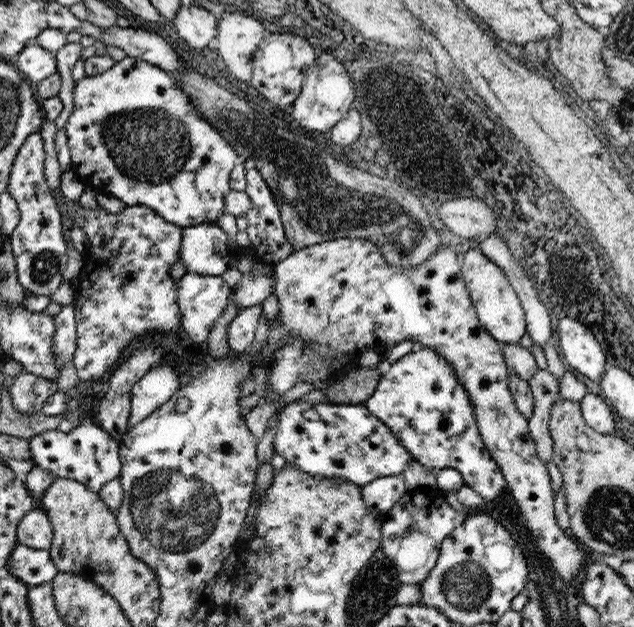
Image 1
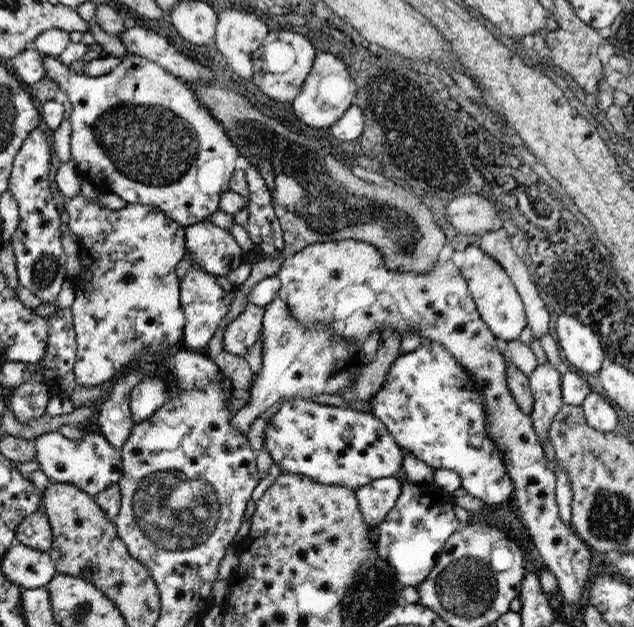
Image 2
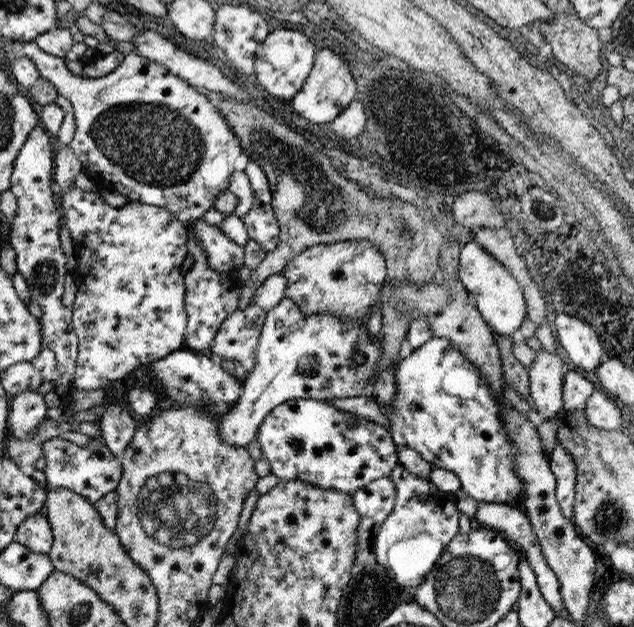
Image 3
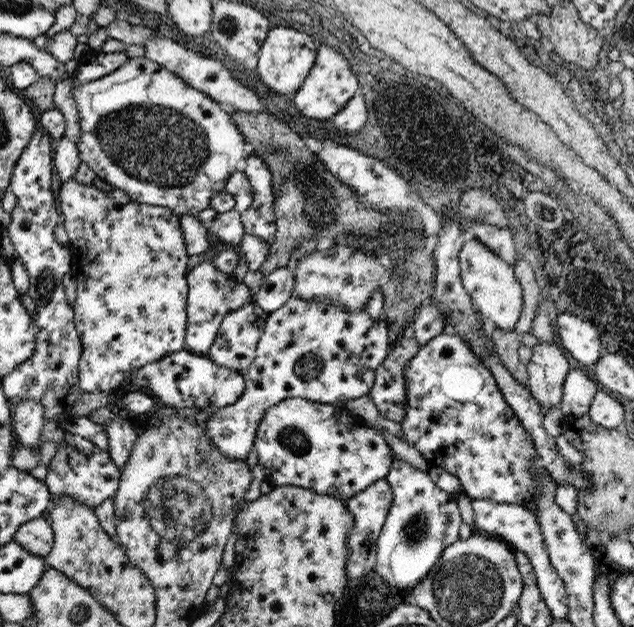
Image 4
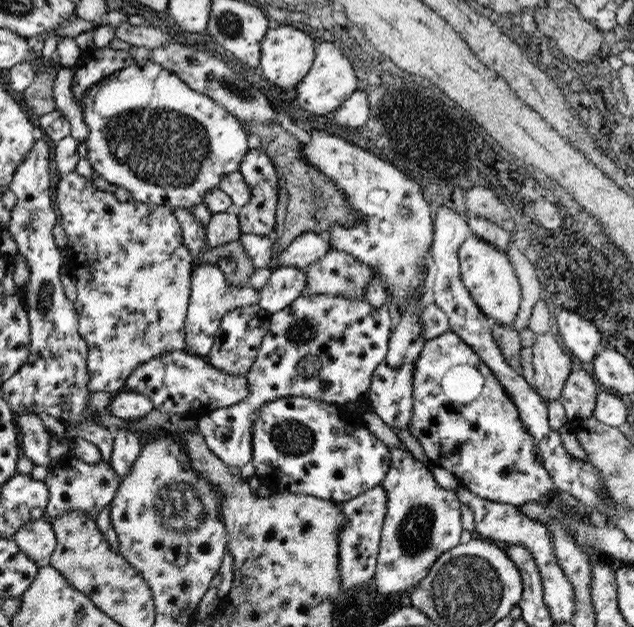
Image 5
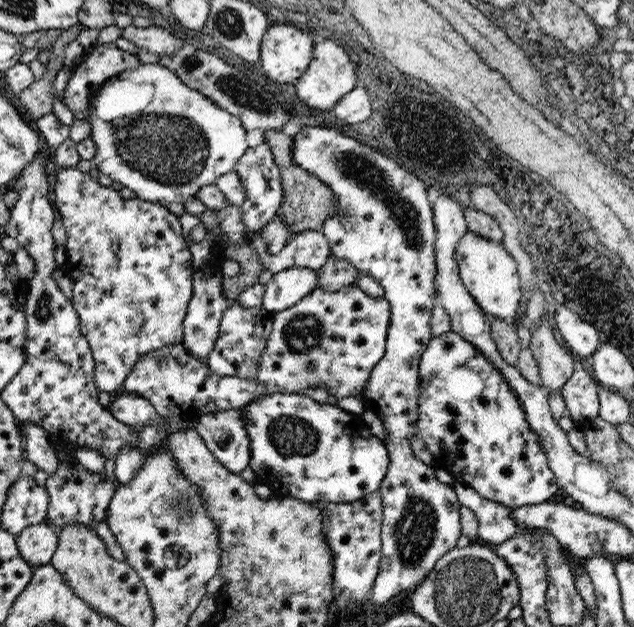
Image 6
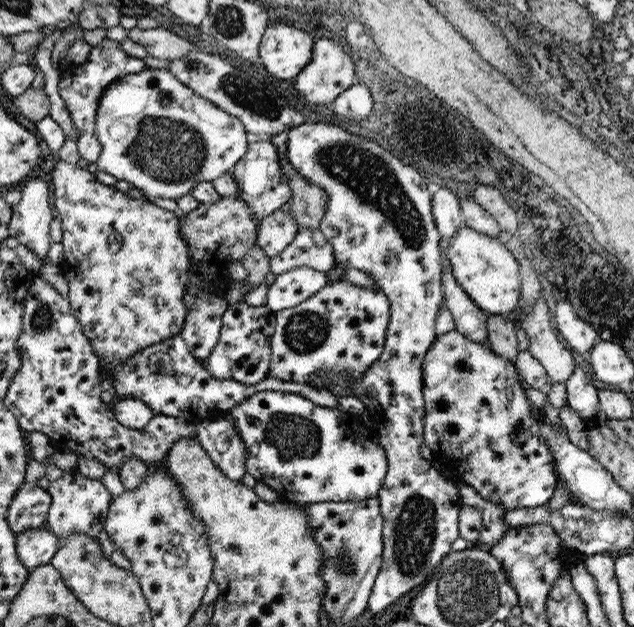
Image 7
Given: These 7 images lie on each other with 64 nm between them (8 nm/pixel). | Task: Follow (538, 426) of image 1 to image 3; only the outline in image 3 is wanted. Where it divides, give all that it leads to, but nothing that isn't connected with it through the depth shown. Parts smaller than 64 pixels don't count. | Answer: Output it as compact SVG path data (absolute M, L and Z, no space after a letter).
M539 350L529 368L529 398L535 410L535 426L553 418L561 408L561 378L565 374L563 360L555 352Z

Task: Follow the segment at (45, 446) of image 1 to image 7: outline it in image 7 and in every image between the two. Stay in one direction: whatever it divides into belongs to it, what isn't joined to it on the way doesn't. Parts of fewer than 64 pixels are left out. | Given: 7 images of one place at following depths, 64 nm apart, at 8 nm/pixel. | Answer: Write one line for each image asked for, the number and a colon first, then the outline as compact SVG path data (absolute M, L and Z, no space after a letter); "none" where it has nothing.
2: M81 430L81 438L65 438L57 432L47 432L35 440L37 456L35 460L41 464L41 472L49 478L51 484L67 482L79 486L89 496L97 496L99 492L107 490L121 478L121 452L109 446L103 434Z
3: M53 438L43 442L41 452L45 456L45 480L47 488L67 488L83 498L87 498L91 504L95 504L99 498L103 498L107 492L113 492L119 486L121 480L121 458L113 456L109 448L103 442L89 440L85 446L77 446L73 442L67 442L63 438Z
4: M61 442L57 454L51 458L49 466L45 468L47 468L47 476L43 480L53 498L61 498L65 494L65 496L71 496L71 500L75 502L87 504L91 510L95 510L97 504L105 502L107 498L113 498L121 480L121 470L115 466L109 452L103 452L97 446L93 454L83 454L75 446Z
5: M69 452L67 456L61 456L61 458L53 460L53 466L47 470L47 478L43 482L49 488L49 504L47 504L47 512L45 512L47 520L53 520L53 518L61 516L69 508L85 512L95 520L97 514L107 504L113 502L113 496L115 496L115 492L119 488L121 478L103 460L99 464L85 464L83 460L73 458L71 452Z
6: M75 460L59 462L55 474L45 480L45 488L49 492L49 510L47 510L45 522L53 526L57 532L63 526L73 522L87 524L95 532L97 526L107 518L109 502L113 500L113 494L115 494L115 488L105 478L105 472L89 472Z
7: M73 468L73 470L67 470L59 480L51 480L47 492L51 494L51 508L49 508L45 528L59 538L59 544L65 542L67 536L75 532L81 532L93 538L99 536L99 532L105 526L103 522L107 520L109 504L113 502L113 496L109 496L109 492L99 480L89 480L81 476L77 468Z

